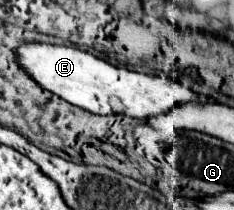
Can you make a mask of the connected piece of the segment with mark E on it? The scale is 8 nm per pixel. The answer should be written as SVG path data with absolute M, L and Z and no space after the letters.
M20 43L16 47L16 63L26 71L30 79L34 79L42 89L58 95L60 99L86 109L96 115L128 115L136 119L148 119L160 113L166 113L174 107L174 103L184 101L210 101L206 97L198 97L184 85L168 79L168 77L152 77L144 73L134 73L122 67L114 67L104 59L88 51L80 51L76 47L66 45L50 45L50 43Z

